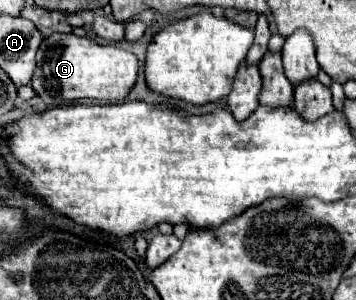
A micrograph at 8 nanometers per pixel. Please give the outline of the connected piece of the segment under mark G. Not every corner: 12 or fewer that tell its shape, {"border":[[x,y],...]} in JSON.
{"border":[[51,34],[31,86],[47,106],[123,100],[137,56]]}

